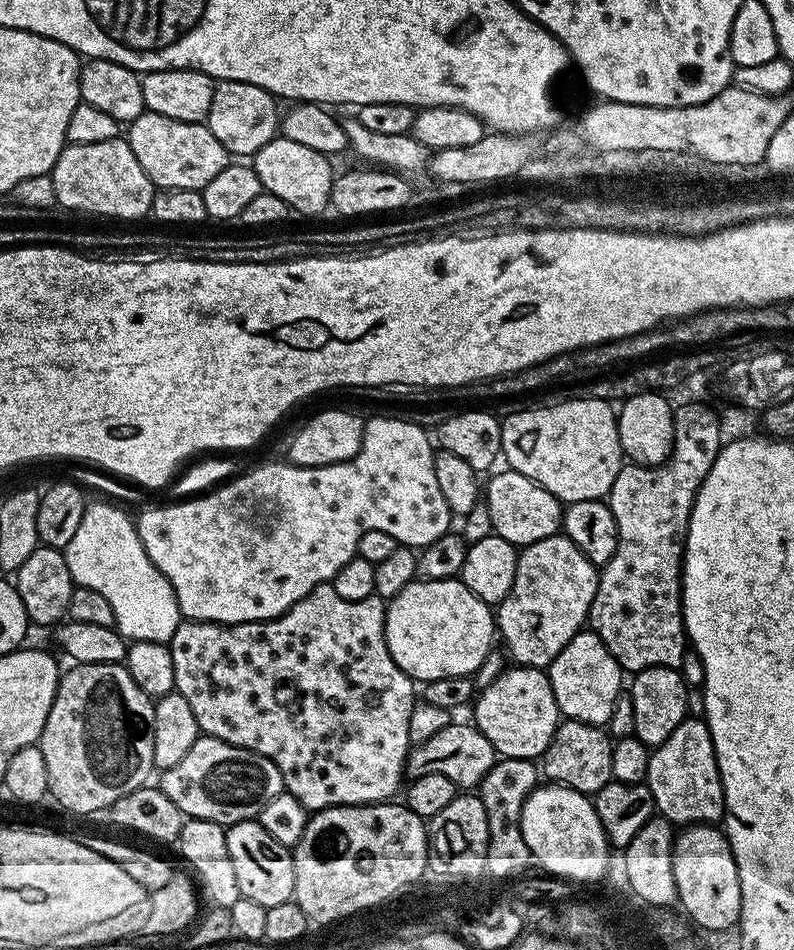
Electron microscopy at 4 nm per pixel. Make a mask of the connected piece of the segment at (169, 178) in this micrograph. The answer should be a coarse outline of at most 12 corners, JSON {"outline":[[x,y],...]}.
{"outline":[[146,110],[126,139],[157,189],[201,191],[230,163],[207,123]]}

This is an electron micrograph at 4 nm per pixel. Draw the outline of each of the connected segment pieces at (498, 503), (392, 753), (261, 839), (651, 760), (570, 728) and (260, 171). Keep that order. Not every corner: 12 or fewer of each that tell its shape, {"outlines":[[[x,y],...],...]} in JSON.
{"outlines":[[[521,472],[486,484],[495,535],[517,546],[557,535],[561,500]],[[386,602],[184,620],[175,691],[309,813],[401,791]],[[259,819],[227,825],[241,896],[293,899],[293,849]],[[703,718],[655,745],[646,781],[674,826],[724,818]],[[561,719],[542,757],[553,784],[595,794],[612,779],[613,737]],[[280,134],[251,157],[293,213],[329,207],[333,161]]]}

